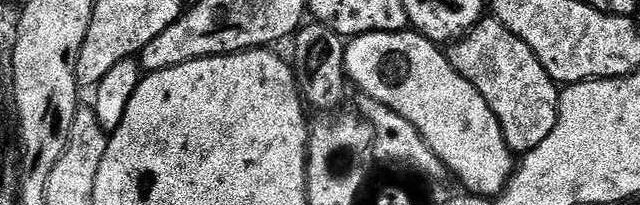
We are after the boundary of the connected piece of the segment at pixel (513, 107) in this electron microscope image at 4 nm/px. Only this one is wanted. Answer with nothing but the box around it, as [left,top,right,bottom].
[446,17,560,155]

